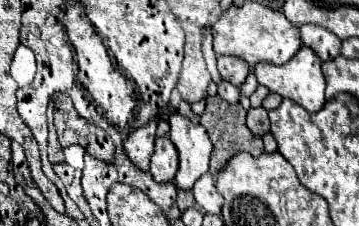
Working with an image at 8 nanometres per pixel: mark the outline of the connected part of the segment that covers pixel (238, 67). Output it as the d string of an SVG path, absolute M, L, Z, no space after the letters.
M218 56L218 72L222 80L228 80L234 86L242 86L250 72L250 66L236 56Z

